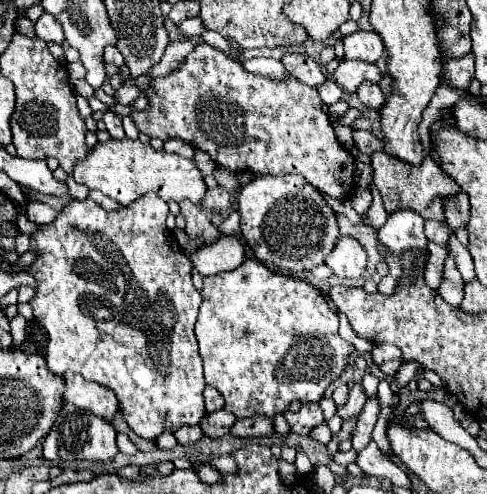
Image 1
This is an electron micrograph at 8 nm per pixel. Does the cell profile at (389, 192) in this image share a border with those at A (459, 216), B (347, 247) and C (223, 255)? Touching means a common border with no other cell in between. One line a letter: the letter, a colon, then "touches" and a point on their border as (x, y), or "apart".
A: touches (444, 205)
B: apart
C: apart

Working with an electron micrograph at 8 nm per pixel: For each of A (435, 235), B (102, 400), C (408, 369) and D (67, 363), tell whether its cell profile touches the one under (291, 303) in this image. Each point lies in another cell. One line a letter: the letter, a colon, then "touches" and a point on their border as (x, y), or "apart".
A: apart
B: apart
C: apart
D: touches (197, 339)

